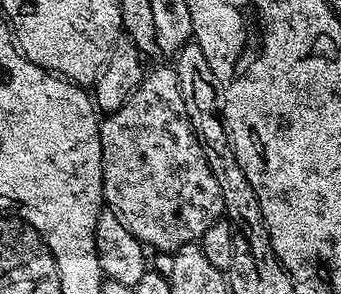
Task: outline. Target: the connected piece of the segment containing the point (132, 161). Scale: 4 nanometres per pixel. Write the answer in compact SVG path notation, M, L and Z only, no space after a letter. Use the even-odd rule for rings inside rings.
M174 69L155 70L152 74L150 71L129 100L100 121L99 135L102 201L119 215L144 247L156 246L173 252L190 242L199 242L205 228L224 217L221 188L217 188L217 180L205 160L203 144L191 126Z

